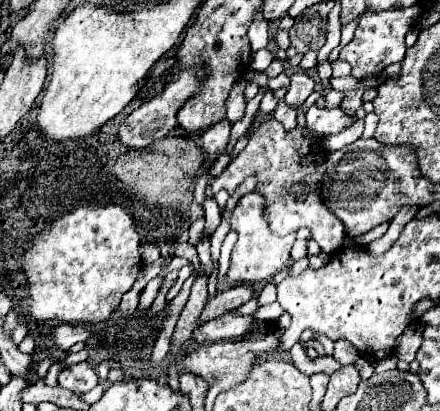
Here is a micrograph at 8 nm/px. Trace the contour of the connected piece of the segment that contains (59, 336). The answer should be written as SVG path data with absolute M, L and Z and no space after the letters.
M59 324L51 330L49 334L51 342L59 348L59 350L69 350L73 344L77 342L85 342L89 338L89 330L85 330L83 326L67 326L67 324Z

